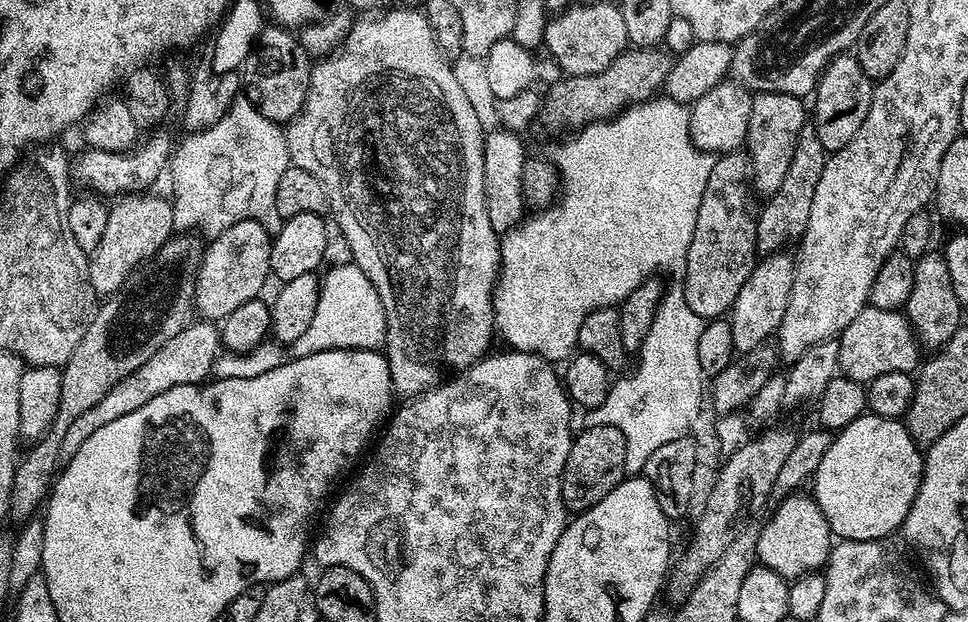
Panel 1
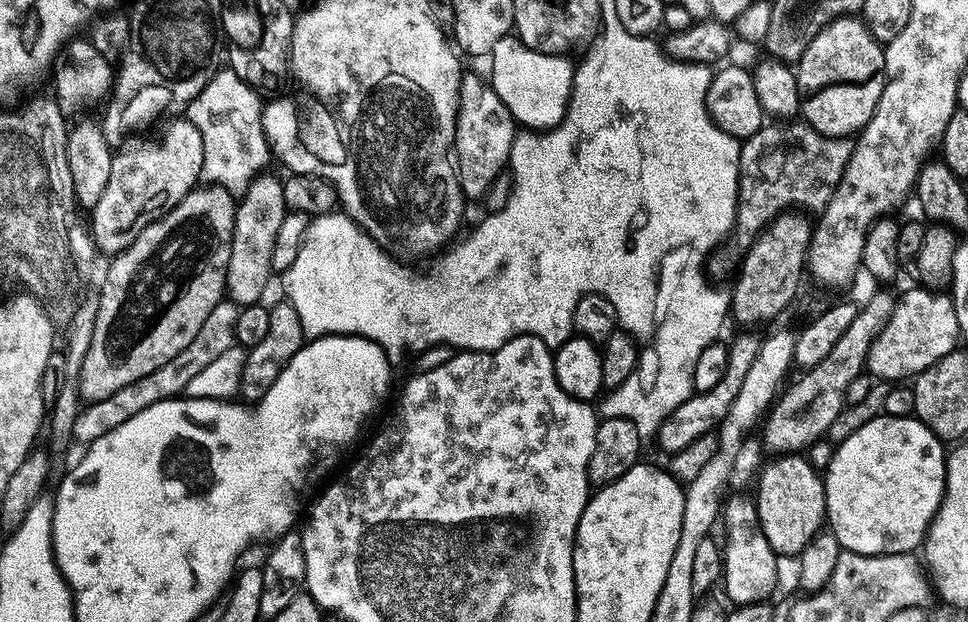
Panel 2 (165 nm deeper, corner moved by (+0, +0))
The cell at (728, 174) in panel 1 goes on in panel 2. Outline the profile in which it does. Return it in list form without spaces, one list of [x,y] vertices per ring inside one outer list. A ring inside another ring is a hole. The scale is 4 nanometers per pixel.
[[[796,122],[765,123],[749,140],[741,143],[736,226],[723,247],[707,257],[709,273],[717,272],[720,276],[731,273],[756,236],[781,212],[793,206],[822,210],[830,202],[848,165],[853,141],[842,136],[827,136],[803,122],[792,123]]]

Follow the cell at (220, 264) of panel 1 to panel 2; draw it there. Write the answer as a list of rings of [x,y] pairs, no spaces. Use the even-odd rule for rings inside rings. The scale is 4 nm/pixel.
[[[268,175],[257,176],[239,197],[236,206],[226,296],[241,306],[261,303],[260,295],[267,290],[268,279],[274,276],[270,258],[274,254],[274,238],[278,238],[278,229],[282,226],[286,209],[283,183]]]

